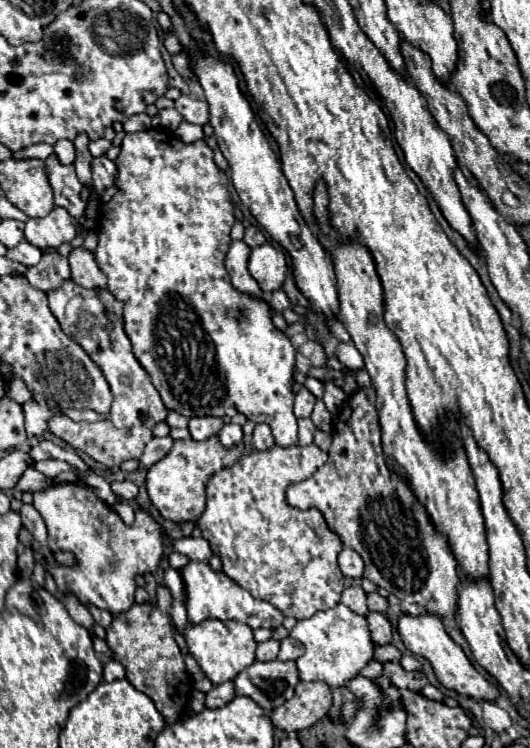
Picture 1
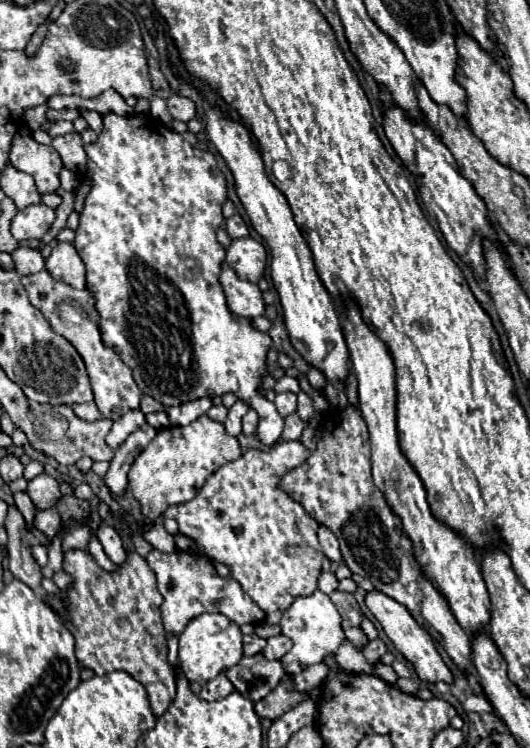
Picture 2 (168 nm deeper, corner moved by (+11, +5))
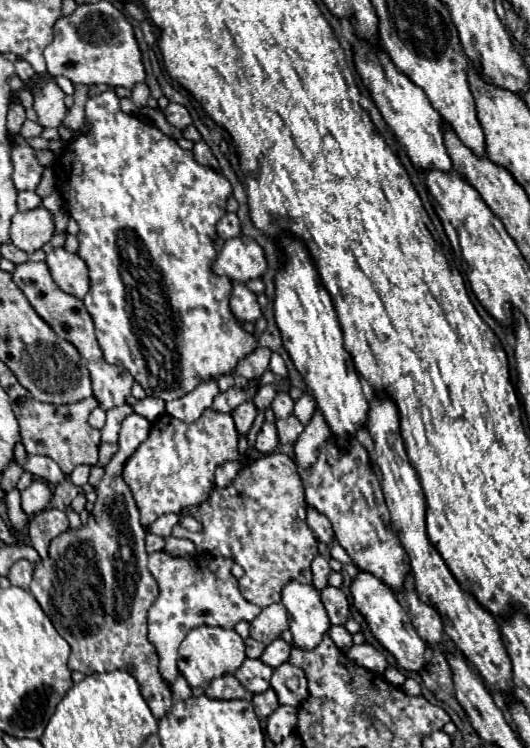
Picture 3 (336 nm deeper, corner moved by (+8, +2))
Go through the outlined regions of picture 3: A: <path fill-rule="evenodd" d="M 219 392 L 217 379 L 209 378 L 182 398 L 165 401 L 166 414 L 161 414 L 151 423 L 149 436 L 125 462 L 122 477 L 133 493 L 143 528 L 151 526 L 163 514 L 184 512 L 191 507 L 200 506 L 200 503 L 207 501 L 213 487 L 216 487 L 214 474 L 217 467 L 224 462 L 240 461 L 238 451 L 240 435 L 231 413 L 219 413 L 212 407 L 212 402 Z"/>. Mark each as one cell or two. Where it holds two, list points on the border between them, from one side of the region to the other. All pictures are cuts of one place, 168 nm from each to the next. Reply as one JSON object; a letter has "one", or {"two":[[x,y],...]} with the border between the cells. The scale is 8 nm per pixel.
{"A":{"two":[[211,407],[207,407],[192,422],[183,421],[166,413]]}}

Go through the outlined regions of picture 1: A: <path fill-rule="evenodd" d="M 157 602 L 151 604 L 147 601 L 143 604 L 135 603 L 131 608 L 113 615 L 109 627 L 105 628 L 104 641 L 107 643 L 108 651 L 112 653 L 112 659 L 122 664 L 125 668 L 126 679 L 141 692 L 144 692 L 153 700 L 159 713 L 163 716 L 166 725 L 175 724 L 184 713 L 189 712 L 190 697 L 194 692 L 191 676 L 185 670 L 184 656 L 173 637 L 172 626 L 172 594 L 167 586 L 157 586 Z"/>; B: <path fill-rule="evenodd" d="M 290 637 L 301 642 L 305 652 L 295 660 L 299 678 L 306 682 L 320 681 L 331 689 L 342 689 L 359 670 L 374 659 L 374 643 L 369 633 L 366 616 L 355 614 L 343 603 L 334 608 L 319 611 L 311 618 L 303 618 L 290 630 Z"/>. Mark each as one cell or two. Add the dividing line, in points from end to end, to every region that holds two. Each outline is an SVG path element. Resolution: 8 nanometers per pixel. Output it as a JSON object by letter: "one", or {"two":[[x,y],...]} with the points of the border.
{"A":"one","B":"one"}

